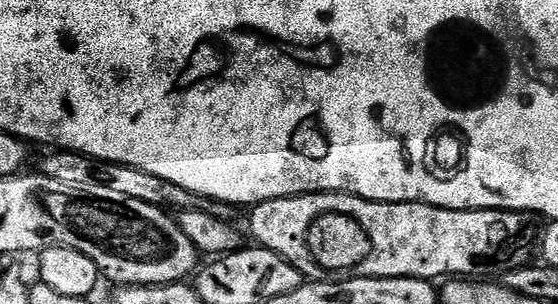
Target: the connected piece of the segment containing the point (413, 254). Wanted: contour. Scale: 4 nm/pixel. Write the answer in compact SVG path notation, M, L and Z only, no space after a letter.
M315 193L313 195L293 195L287 199L269 199L263 203L253 204L250 211L250 235L255 244L291 263L300 269L303 277L310 281L320 283L335 283L340 281L334 273L322 271L320 267L313 267L311 259L306 254L306 241L310 219L320 211L350 212L358 220L370 227L370 235L374 235L374 259L362 267L362 277L416 277L438 281L441 275L446 277L474 277L478 266L498 267L509 269L529 264L530 246L535 246L536 231L534 235L535 220L529 214L520 211L449 211L443 207L433 207L427 203L377 203L362 199L358 195L345 193Z

